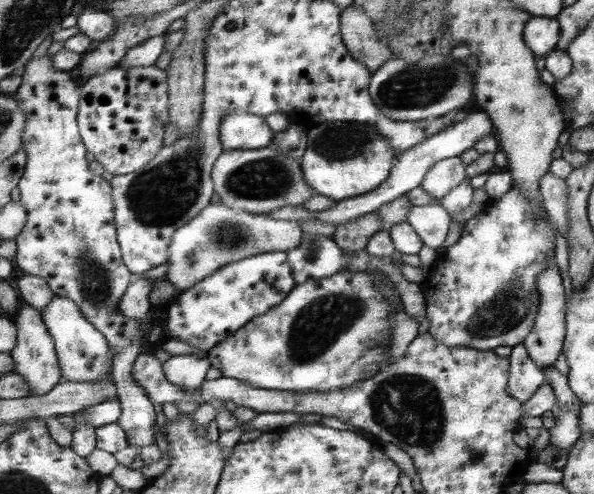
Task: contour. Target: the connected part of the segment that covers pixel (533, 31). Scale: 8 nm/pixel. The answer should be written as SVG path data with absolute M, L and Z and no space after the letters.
M531 17L523 30L523 39L527 48L530 48L537 57L545 56L553 50L559 38L561 38L561 29L555 18Z

